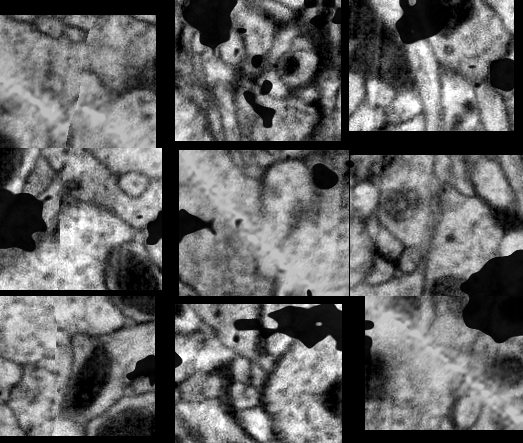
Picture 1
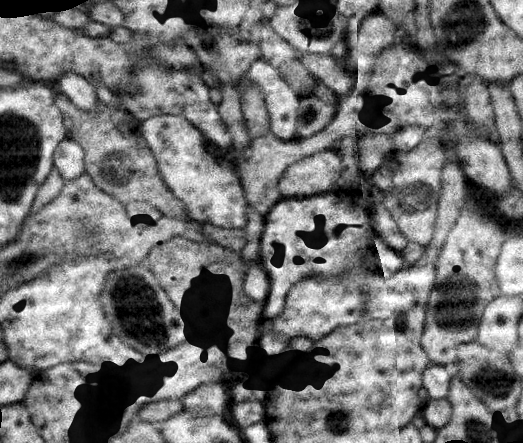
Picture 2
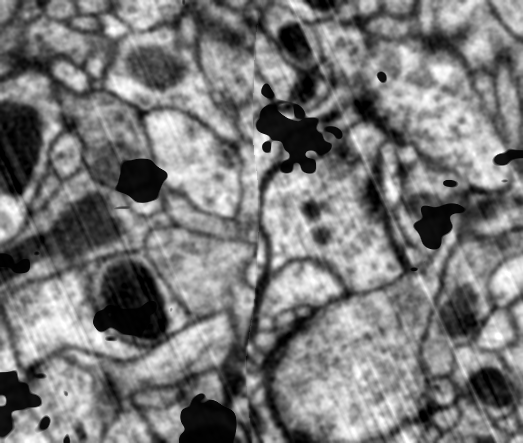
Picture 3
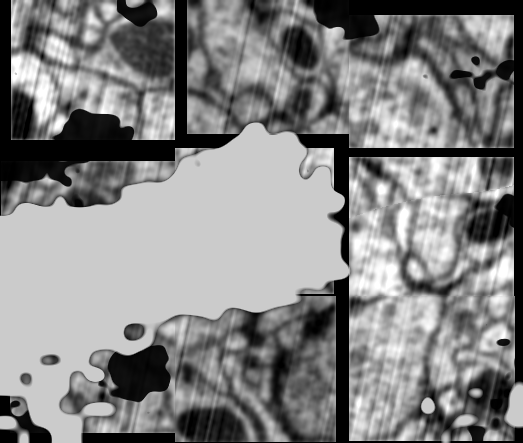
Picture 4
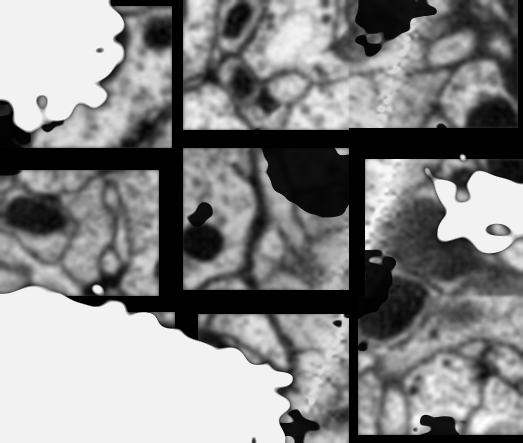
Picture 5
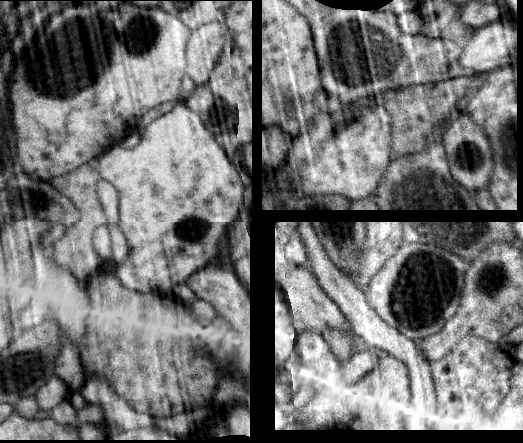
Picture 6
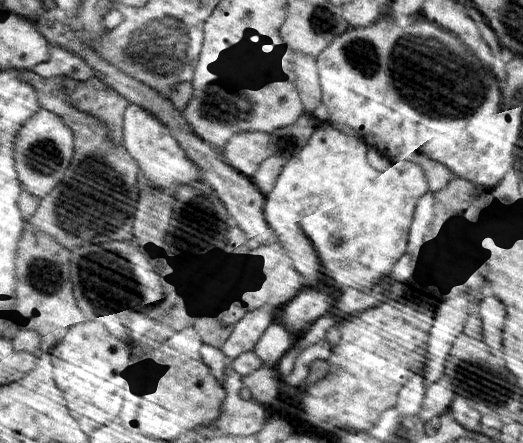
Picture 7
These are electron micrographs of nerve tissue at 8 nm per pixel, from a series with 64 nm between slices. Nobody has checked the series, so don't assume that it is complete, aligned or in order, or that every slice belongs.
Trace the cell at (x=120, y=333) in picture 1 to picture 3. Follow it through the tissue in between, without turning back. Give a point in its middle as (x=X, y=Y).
(x=205, y=346)

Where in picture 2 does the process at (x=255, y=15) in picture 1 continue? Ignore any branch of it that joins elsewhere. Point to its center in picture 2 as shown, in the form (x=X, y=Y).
(x=282, y=102)

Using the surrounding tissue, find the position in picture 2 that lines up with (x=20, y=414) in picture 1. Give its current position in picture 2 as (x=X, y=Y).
(x=35, y=420)

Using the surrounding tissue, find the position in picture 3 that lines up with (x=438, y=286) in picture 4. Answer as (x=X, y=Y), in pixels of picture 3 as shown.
(x=433, y=269)

